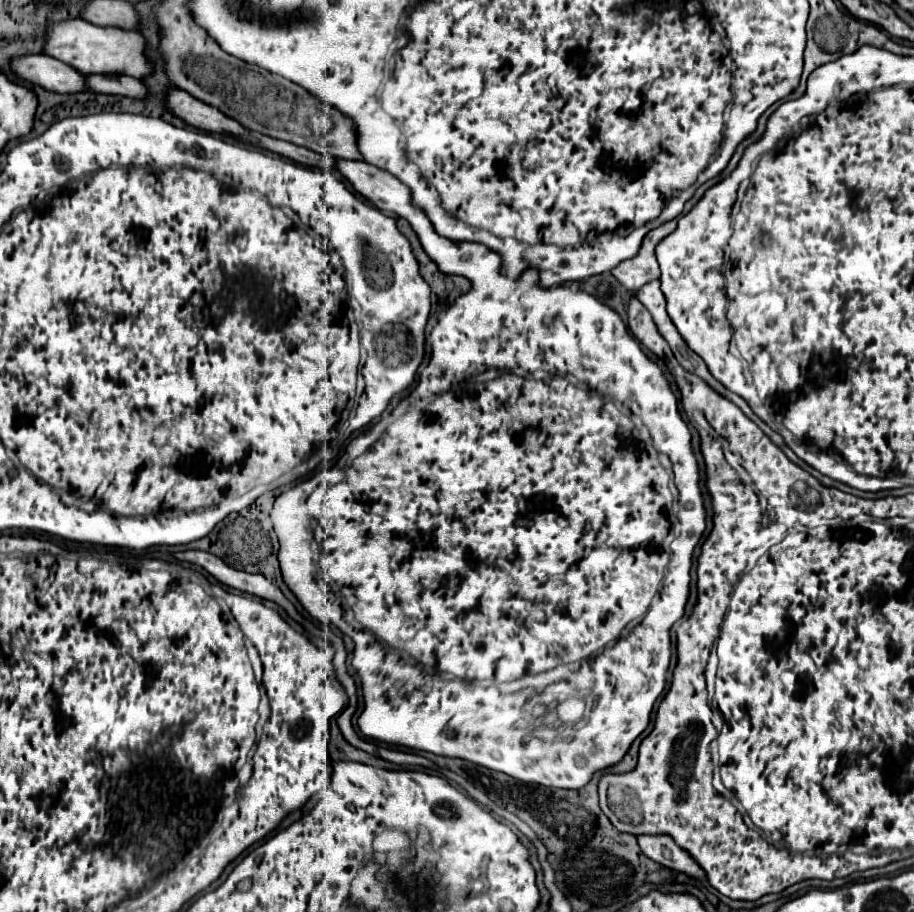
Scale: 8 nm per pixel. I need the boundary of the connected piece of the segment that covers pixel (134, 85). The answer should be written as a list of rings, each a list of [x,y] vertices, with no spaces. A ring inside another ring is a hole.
[[[86,75],[84,81],[86,89],[96,93],[112,93],[112,95],[126,95],[126,97],[144,97],[146,87],[140,79],[128,77],[128,75]]]

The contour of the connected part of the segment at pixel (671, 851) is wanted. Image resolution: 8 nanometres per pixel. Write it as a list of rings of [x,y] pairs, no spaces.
[[[638,835],[636,839],[638,839],[640,849],[652,861],[656,861],[656,863],[668,867],[668,869],[684,871],[684,873],[688,873],[688,875],[692,875],[696,879],[706,881],[706,873],[696,863],[696,859],[686,849],[676,845],[670,835]]]

